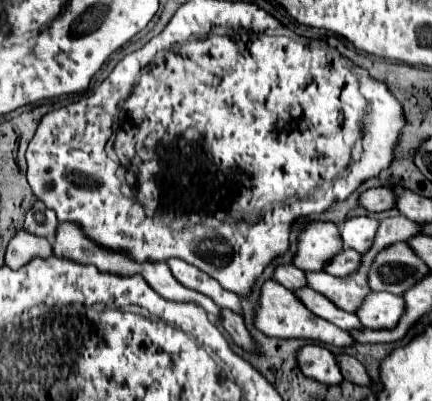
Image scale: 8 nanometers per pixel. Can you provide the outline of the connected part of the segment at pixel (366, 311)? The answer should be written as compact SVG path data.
M371 293L357 309L357 317L367 329L395 327L403 317L403 297L391 293Z

